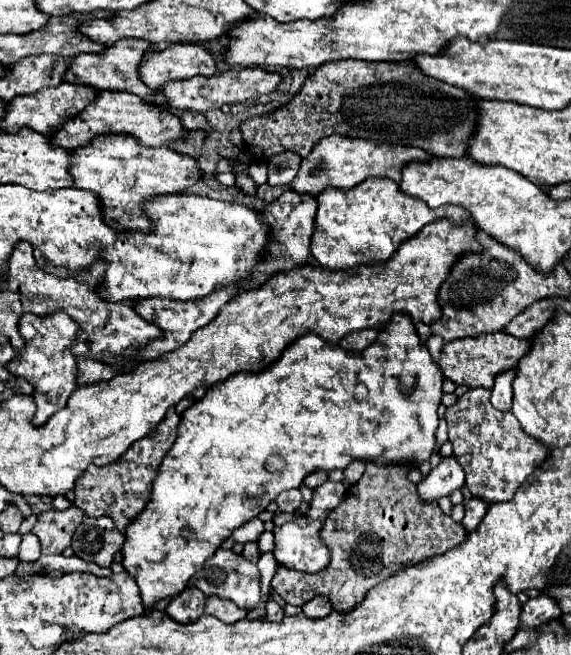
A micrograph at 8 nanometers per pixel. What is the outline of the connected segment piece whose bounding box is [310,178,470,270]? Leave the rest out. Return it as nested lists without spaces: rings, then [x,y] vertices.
[[[366,180],[350,190],[326,188],[316,196],[318,210],[312,234],[312,256],[328,270],[344,270],[360,264],[386,262],[398,250],[398,246],[418,234],[426,224],[440,218],[454,220],[456,224],[470,220],[470,212],[458,206],[428,208],[426,202],[418,202],[412,196],[400,192],[392,180]]]

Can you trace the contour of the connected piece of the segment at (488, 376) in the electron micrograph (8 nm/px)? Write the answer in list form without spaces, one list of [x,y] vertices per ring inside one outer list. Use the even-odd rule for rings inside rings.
[[[492,332],[492,334],[482,334],[476,338],[462,338],[444,344],[442,356],[438,360],[438,366],[444,372],[444,378],[454,382],[456,386],[468,386],[468,388],[492,388],[494,376],[498,372],[510,370],[518,366],[518,360],[522,354],[526,354],[530,348],[530,340],[518,340],[514,336],[508,336],[504,332]]]

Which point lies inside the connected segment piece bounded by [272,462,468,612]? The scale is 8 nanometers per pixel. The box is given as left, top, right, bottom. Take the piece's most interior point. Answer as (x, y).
(381, 527)

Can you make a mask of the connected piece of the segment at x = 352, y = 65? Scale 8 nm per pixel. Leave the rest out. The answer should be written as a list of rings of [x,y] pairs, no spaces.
[[[340,60],[312,70],[288,104],[270,114],[244,120],[240,130],[244,148],[256,162],[268,162],[284,150],[304,158],[318,140],[330,134],[416,146],[432,156],[460,158],[466,156],[476,116],[476,100],[470,94],[424,76],[410,62]]]

